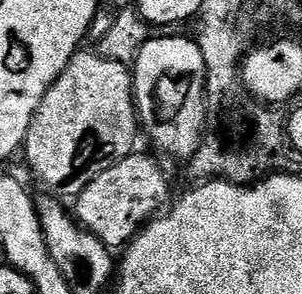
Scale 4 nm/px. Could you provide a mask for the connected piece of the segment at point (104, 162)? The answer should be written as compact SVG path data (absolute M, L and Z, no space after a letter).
M79 53L40 101L26 134L24 152L26 151L26 159L30 162L35 177L50 189L51 196L76 197L89 183L96 181L104 169L112 169L112 165L132 154L138 131L140 132L140 118L131 68L125 63L106 60L97 53Z

